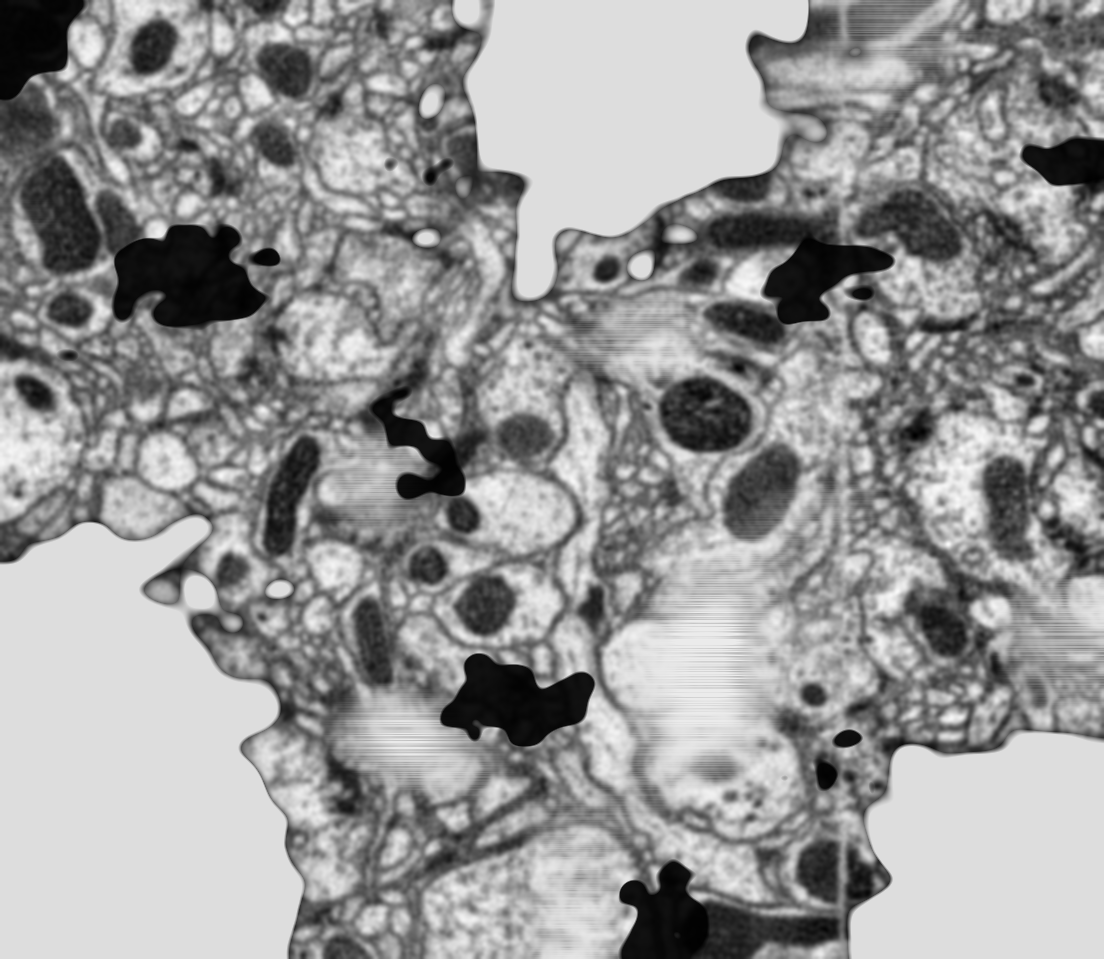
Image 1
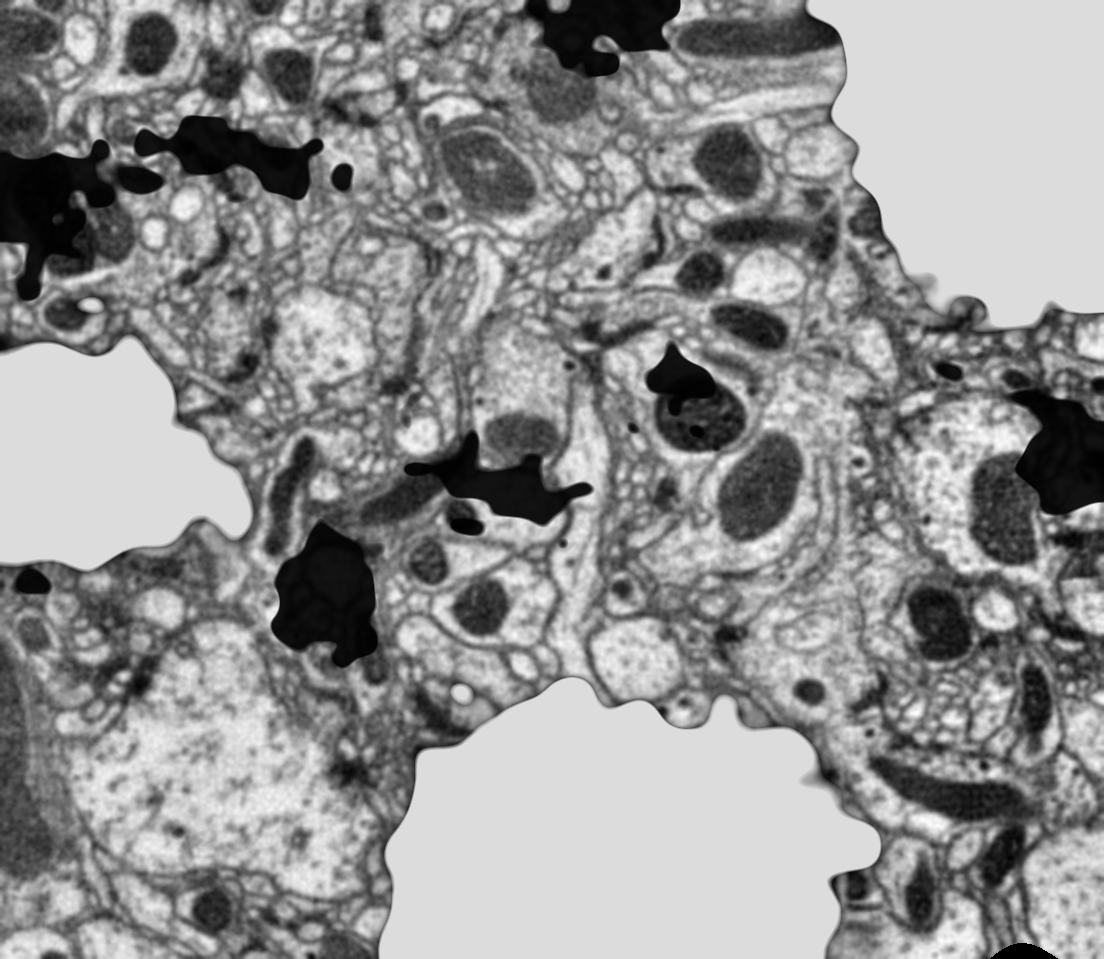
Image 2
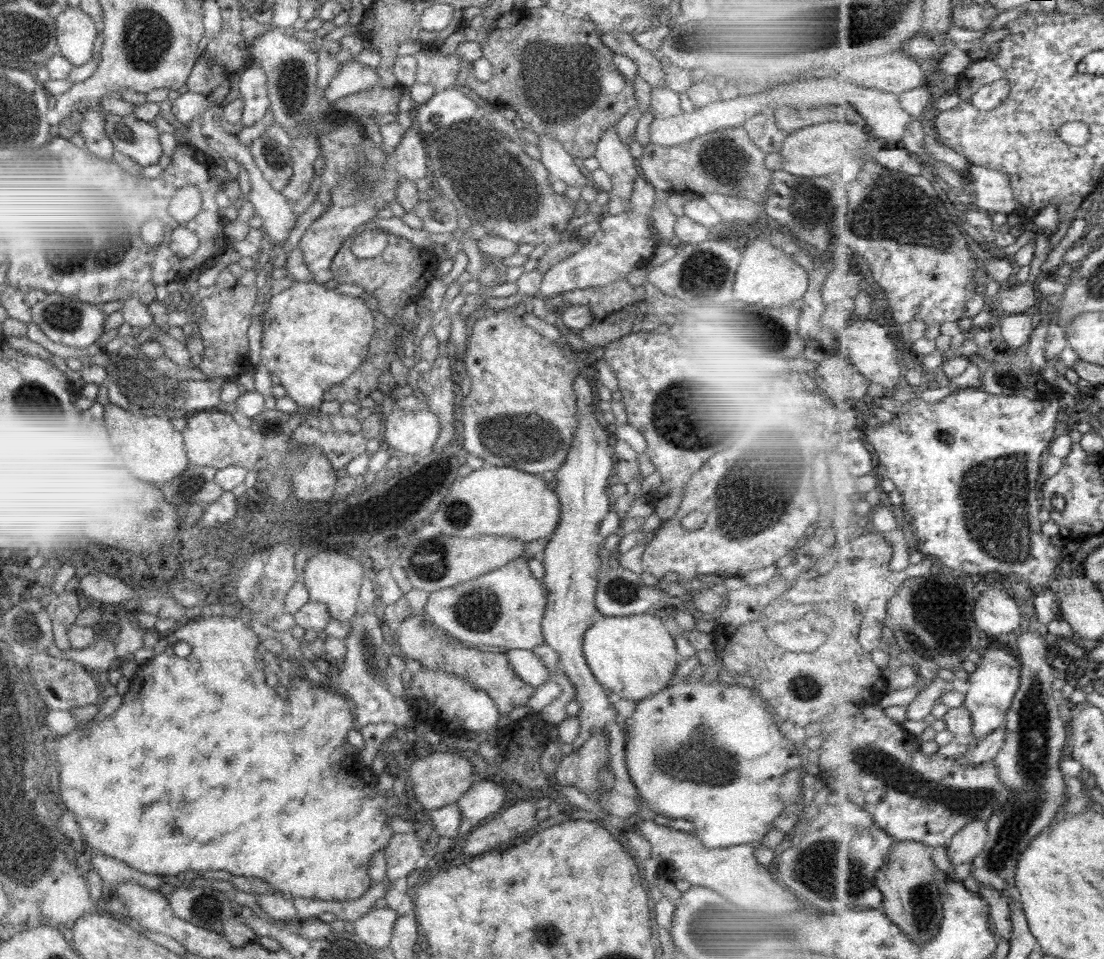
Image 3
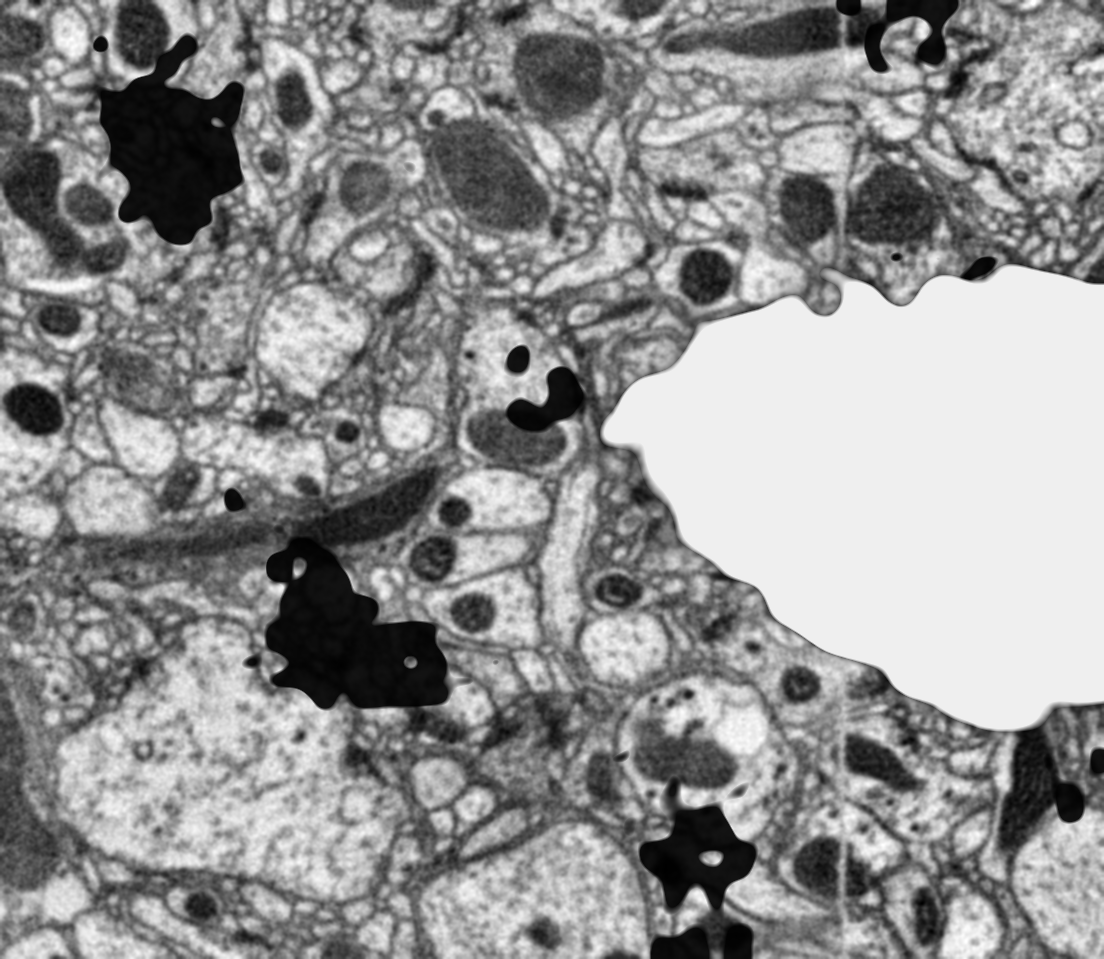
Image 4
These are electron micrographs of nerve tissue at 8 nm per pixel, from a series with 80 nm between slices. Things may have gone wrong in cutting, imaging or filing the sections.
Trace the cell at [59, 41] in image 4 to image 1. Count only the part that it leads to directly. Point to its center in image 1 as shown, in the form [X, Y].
[86, 42]

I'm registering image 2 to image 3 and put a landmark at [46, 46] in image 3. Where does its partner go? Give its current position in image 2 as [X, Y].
[46, 46]

